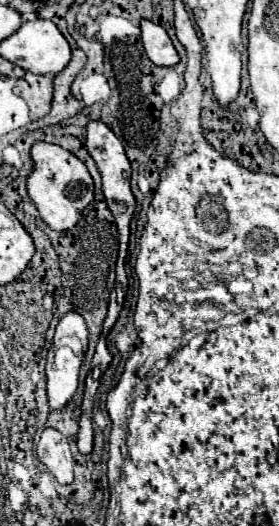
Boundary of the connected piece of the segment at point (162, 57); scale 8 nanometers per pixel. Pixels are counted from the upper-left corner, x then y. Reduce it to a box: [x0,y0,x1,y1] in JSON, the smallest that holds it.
[141,20,179,66]

